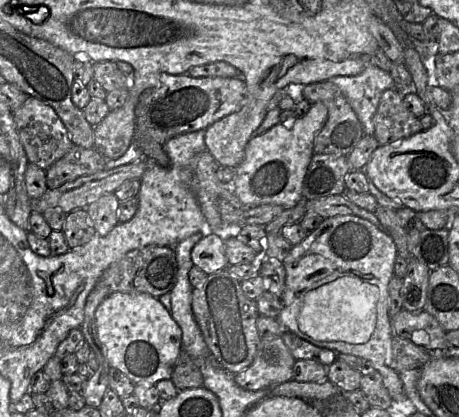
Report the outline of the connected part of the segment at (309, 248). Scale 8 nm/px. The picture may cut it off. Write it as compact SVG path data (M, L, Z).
M355 215L334 216L324 219L317 228L308 233L301 243L292 246L288 255L282 262L285 270L285 289L281 298L282 309L277 319L282 326L282 331L287 330L295 333L315 346L331 349L336 352L336 354L350 354L370 361L374 369L381 374L384 386L392 398L392 401L401 401L405 400L406 394L399 373L391 367L391 343L393 331L392 322L388 314L389 282L394 276L394 263L396 257L397 250L392 238L386 231L382 232L377 226L368 220Z

